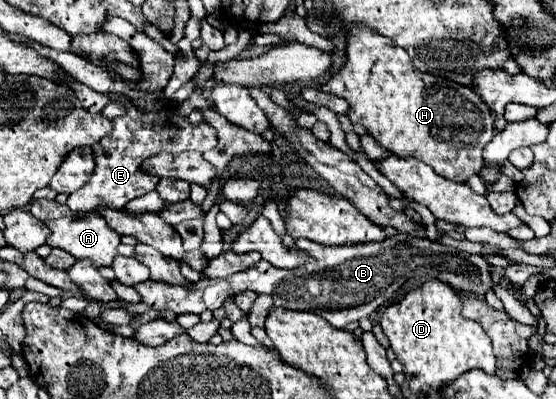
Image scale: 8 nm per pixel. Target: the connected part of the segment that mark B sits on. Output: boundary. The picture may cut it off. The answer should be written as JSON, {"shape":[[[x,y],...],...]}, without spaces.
{"shape":[[[402,233],[388,237],[386,241],[366,245],[318,245],[300,239],[300,249],[304,249],[312,261],[300,265],[298,269],[278,269],[268,261],[260,259],[246,271],[234,273],[234,277],[200,279],[192,285],[192,289],[178,289],[174,285],[166,285],[152,279],[134,285],[134,289],[138,289],[142,303],[146,303],[154,311],[198,315],[206,309],[214,311],[222,307],[228,297],[250,289],[254,293],[272,295],[276,307],[314,311],[338,329],[346,327],[352,321],[360,321],[362,317],[368,317],[380,307],[384,307],[404,287],[408,279],[438,279],[452,285],[458,293],[466,293],[466,297],[484,297],[490,289],[494,289],[490,273],[492,265],[486,261],[486,257],[456,251],[430,239],[406,237]]]}

